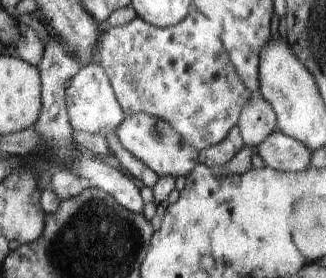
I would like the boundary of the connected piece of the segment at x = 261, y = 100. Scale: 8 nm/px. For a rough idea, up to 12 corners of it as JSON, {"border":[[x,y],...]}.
{"border":[[259,90],[237,124],[245,146],[256,148],[277,128],[277,115]]}

